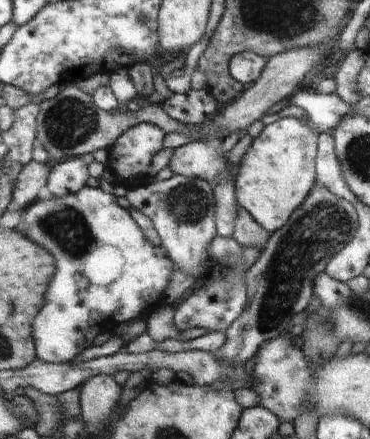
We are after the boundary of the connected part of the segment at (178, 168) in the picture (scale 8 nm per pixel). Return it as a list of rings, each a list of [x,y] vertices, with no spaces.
[[[250,134],[243,135],[243,137],[237,141],[237,145],[235,145],[229,152],[225,153],[225,155],[221,154],[219,147],[213,147],[211,143],[201,141],[189,142],[173,149],[168,166],[174,174],[199,178],[208,181],[209,183],[212,181],[215,186],[217,182],[222,180],[222,175],[227,172],[233,174],[235,177],[243,154],[246,153],[247,148],[251,145],[251,142]]]

